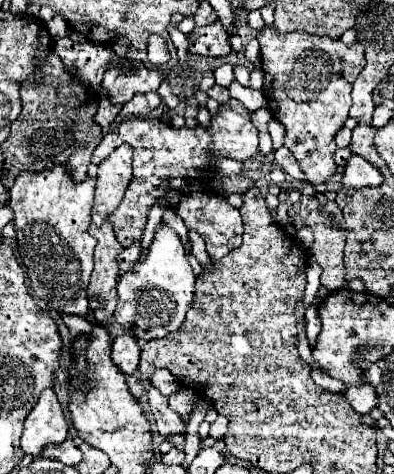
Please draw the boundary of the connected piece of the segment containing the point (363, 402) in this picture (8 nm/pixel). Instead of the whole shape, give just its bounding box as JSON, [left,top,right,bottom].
[345,385,377,415]

